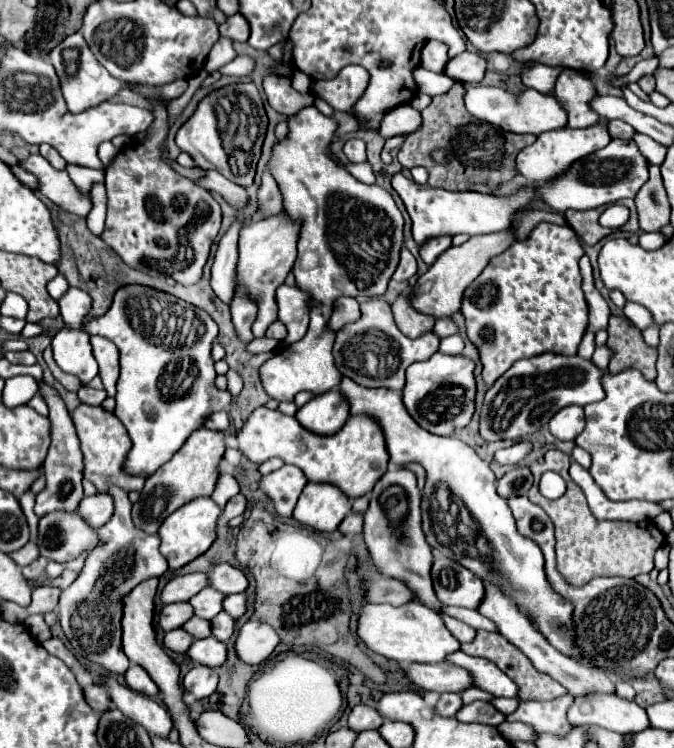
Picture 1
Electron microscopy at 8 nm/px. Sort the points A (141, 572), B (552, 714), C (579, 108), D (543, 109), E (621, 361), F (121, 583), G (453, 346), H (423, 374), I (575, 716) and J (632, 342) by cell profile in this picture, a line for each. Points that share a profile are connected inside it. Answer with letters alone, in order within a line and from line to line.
A F
B
C
D
E J
G
H
I

